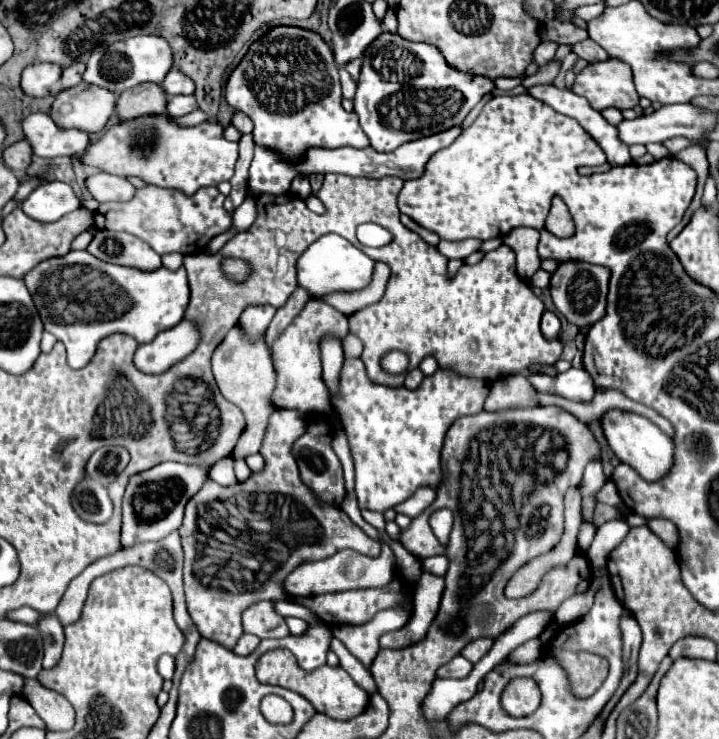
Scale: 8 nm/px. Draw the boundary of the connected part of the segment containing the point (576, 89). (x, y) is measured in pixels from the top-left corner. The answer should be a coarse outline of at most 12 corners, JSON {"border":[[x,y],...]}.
{"border":[[613,57],[589,63],[571,91],[597,111],[633,109],[631,67]]}

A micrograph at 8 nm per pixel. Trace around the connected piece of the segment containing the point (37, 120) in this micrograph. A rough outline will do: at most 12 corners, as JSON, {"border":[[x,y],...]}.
{"border":[[31,113],[23,131],[39,157],[71,157],[89,143],[85,131],[61,129]]}

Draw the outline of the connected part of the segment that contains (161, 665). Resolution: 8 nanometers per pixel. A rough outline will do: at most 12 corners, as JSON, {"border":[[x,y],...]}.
{"border":[[171,655],[159,659],[157,671],[163,679],[171,679],[175,671]]}

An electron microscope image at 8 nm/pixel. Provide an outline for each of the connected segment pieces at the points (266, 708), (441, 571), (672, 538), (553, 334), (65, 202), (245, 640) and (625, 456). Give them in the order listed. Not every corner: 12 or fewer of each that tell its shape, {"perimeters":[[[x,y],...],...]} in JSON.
{"perimeters":[[[279,695],[261,701],[269,723],[289,723],[291,705]],[[445,555],[423,559],[423,567],[433,575],[445,575],[449,559]],[[653,518],[647,526],[667,543],[677,547],[677,531],[671,521]],[[543,313],[541,333],[557,339],[561,323],[555,313]],[[63,181],[39,185],[21,209],[51,223],[79,209],[79,197]],[[243,635],[233,651],[237,655],[249,655],[257,645],[259,637]],[[625,411],[601,419],[609,447],[645,481],[675,463],[673,439]]]}

